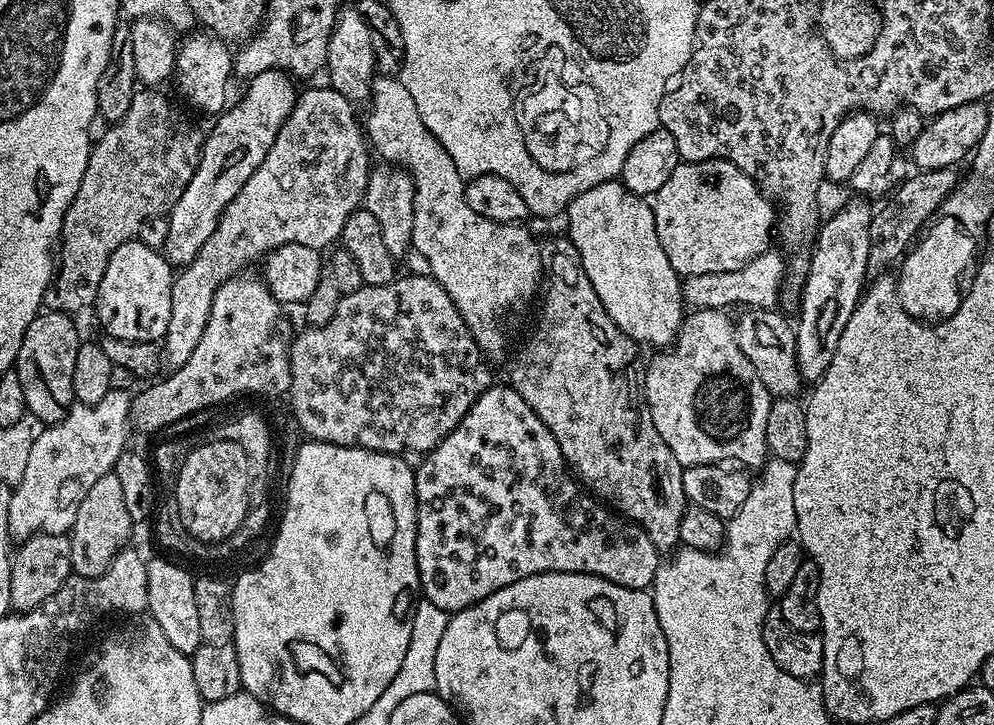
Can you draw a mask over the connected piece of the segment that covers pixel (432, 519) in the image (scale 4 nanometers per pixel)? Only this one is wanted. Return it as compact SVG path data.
M511 386L485 388L474 402L474 406L470 406L470 410L464 415L460 425L421 460L424 461L420 465L417 463L414 468L416 474L416 561L420 575L419 591L423 599L434 602L434 606L455 614L480 600L485 600L490 594L522 578L543 572L585 572L588 576L600 576L603 580L609 580L618 586L641 590L651 589L652 580L662 563L661 553L656 551L654 542L650 542L644 530L631 520L621 518L615 511L605 507L599 499L591 495L590 497L583 496L580 493L581 485L574 479L558 442L554 442L554 434L550 434L542 418L538 418L538 414L534 414L534 410L526 406L526 402Z

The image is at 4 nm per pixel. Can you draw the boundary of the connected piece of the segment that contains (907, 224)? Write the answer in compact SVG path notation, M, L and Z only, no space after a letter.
M955 167L917 171L917 176L910 177L880 209L875 209L870 222L869 273L880 274L891 269L888 267L894 262L896 264L913 247L926 222L931 221L941 211L945 198L955 191L958 183L956 171Z

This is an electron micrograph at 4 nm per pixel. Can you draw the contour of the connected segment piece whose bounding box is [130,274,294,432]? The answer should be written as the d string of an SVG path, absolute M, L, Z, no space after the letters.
M233 274L218 286L210 306L210 316L206 318L206 330L202 330L202 338L198 346L194 346L194 354L186 358L187 367L184 371L169 371L165 380L157 379L152 382L157 384L150 385L145 392L137 391L133 395L130 424L135 431L137 428L140 432L156 432L159 428L170 427L171 424L179 425L184 412L198 414L200 404L207 410L215 409L214 400L219 400L229 392L240 392L240 388L268 389L274 398L287 393L288 372L285 357L292 346L294 331L292 332L287 318L284 317L285 305L272 297L268 285L259 275L240 275Z

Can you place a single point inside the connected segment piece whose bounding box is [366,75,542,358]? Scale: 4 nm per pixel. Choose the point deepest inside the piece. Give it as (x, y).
(491, 270)

